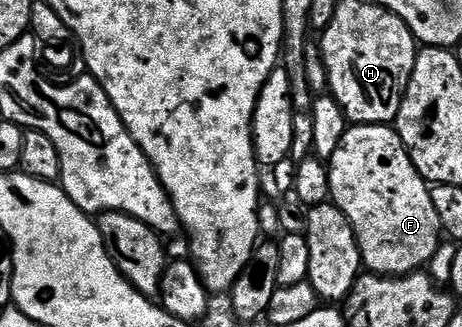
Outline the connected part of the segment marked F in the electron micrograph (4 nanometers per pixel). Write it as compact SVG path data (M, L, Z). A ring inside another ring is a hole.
M362 123L348 128L339 149L328 159L329 193L334 207L345 214L357 238L361 262L374 275L412 275L420 272L443 242L439 213L431 202L430 184L415 169L403 141L392 126Z

